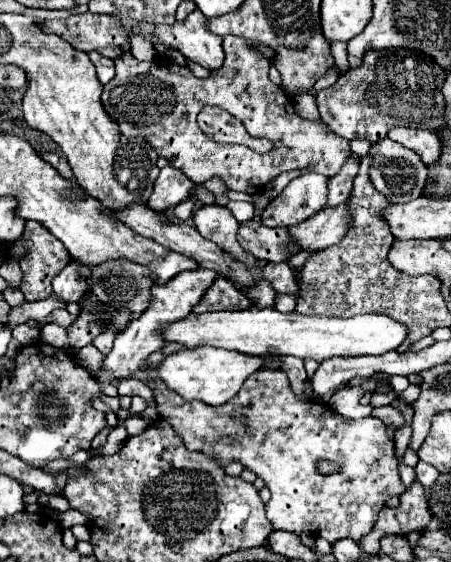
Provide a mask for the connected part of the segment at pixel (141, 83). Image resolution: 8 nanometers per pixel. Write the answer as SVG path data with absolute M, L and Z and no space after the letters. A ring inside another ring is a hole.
M236 36L224 38L224 52L226 52L224 64L222 64L222 68L212 70L208 78L196 78L188 68L174 66L164 60L158 60L158 66L154 62L138 62L130 54L130 44L122 44L120 48L124 52L120 58L114 60L116 76L104 86L104 92L102 92L102 104L104 104L106 112L110 114L112 120L118 122L124 136L138 136L138 138L148 140L148 144L158 152L158 156L166 158L174 168L182 170L194 184L204 184L206 180L218 176L220 180L226 182L226 186L230 190L258 194L264 190L264 186L268 182L272 182L282 172L290 172L290 170L312 168L314 172L318 172L326 178L332 178L340 172L342 164L350 156L348 140L334 136L334 132L324 122L310 122L310 120L300 118L296 112L292 112L286 92L282 88L278 88L276 84L272 84L268 78L270 62L258 50L250 48L244 38L236 38ZM208 104L222 106L224 110L228 110L234 118L238 118L244 124L246 132L252 138L270 140L272 150L266 154L258 154L258 152L250 150L248 146L218 144L218 142L210 140L196 124L198 112Z

